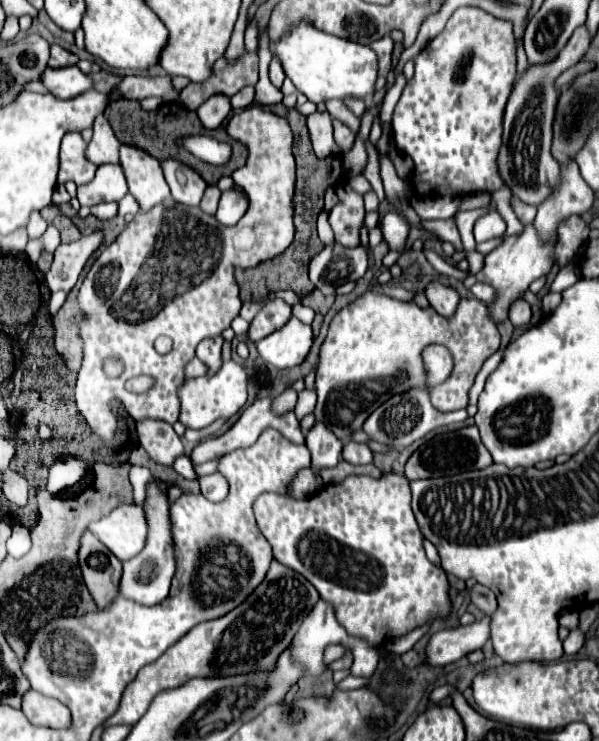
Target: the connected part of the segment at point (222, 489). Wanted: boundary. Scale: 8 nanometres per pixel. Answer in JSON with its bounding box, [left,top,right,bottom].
[200,473,228,501]

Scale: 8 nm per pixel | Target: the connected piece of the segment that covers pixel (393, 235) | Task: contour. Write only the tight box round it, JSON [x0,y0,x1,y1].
[380,213,410,253]

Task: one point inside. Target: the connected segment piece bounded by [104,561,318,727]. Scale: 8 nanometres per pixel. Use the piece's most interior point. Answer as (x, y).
(249, 640)

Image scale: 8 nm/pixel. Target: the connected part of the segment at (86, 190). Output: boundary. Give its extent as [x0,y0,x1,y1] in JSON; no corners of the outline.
[78,165,128,207]

